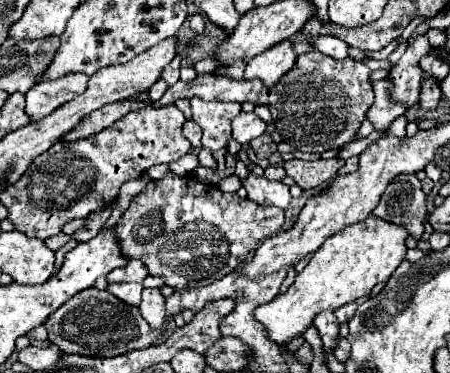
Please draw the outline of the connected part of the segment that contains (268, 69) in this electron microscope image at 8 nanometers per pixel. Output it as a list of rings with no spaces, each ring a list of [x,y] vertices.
[[[283,40],[257,58],[251,58],[245,66],[245,78],[259,78],[261,82],[265,82],[265,86],[275,86],[283,78],[283,74],[293,68],[295,58],[297,56],[293,54],[291,40]]]

